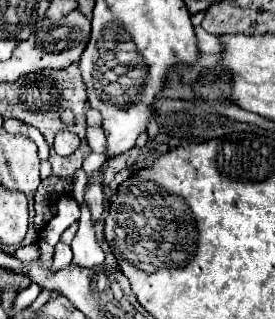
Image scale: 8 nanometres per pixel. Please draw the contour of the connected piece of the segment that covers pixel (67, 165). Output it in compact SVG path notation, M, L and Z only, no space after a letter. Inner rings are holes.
M83 138L79 148L71 154L71 158L69 156L59 156L59 162L51 162L53 164L53 172L55 174L69 174L69 176L73 176L75 170L81 168L81 164L83 164L87 154L91 154L91 148L87 146L87 140Z

